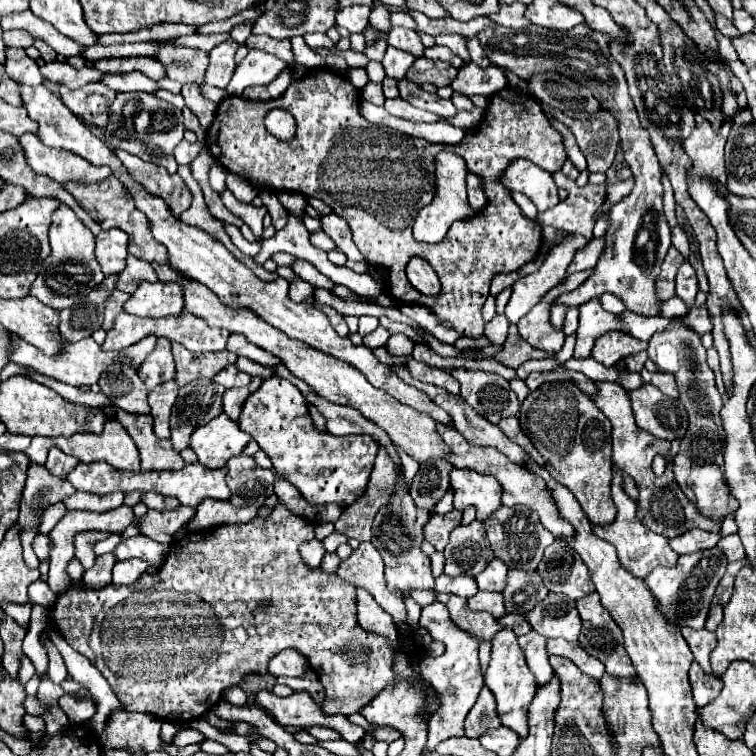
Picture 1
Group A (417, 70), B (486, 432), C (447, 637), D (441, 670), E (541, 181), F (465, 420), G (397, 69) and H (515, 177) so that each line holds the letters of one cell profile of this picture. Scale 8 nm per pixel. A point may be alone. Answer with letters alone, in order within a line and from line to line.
A
B F
C D
E H
G

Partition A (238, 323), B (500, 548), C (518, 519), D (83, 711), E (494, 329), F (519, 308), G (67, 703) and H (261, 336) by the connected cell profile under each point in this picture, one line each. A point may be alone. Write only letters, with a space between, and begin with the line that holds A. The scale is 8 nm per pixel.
A H
B C
D G
E
F

